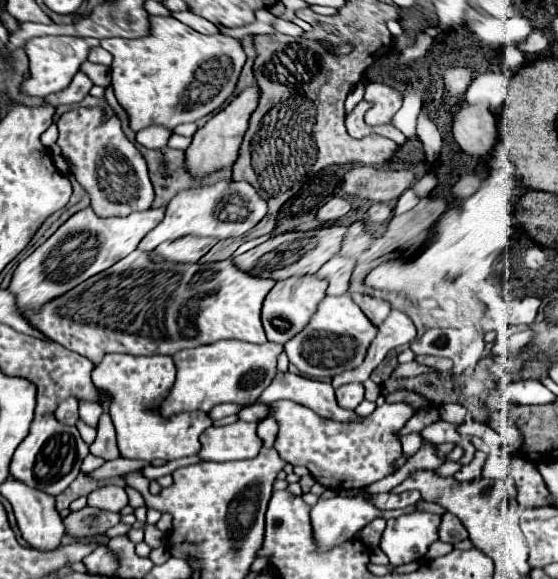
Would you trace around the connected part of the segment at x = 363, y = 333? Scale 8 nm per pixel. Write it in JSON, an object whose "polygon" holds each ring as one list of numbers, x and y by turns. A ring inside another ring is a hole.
{"polygon":[[350,295,340,297,324,297,308,321,308,325,294,335,284,351,290,363,306,377,334,377,346,369,354,369,362,363,370,341,376,337,376,327,368,323,366,315,352,303]]}

